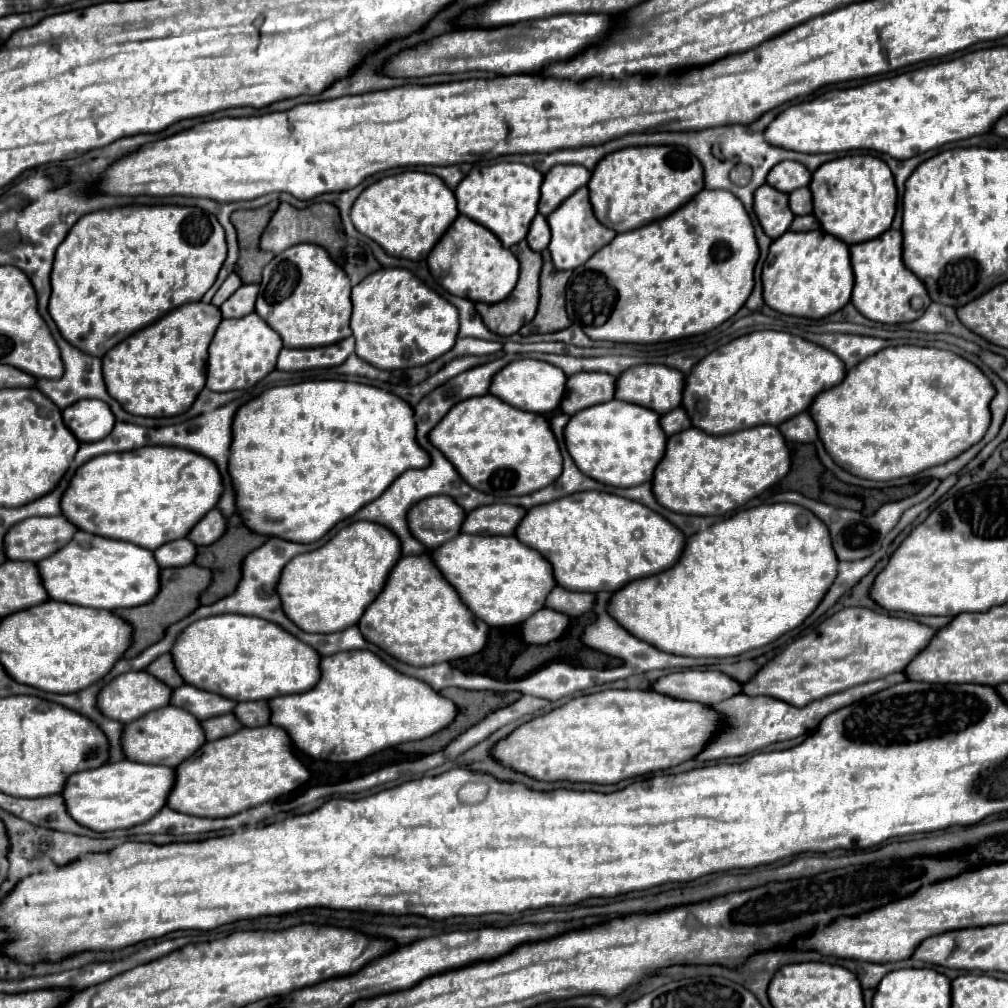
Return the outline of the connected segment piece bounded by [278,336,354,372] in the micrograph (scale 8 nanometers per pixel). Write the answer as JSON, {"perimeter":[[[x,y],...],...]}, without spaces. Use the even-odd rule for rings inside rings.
{"perimeter":[[[354,336],[322,348],[302,348],[302,350],[282,348],[278,356],[278,370],[300,372],[312,368],[332,368],[340,366],[352,352],[354,352]]]}

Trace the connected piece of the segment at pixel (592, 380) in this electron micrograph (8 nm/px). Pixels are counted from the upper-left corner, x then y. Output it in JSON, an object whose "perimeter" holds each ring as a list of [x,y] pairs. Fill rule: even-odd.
{"perimeter":[[[578,372],[574,376],[568,376],[560,410],[572,416],[584,408],[608,402],[614,398],[614,388],[616,378],[606,376],[604,372]]]}

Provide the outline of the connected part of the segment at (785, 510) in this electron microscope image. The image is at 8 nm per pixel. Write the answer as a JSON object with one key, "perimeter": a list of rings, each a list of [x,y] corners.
{"perimeter":[[[764,504],[742,510],[686,538],[678,562],[666,572],[632,580],[610,596],[608,614],[638,640],[680,656],[726,658],[774,642],[802,624],[820,604],[838,574],[838,558],[830,548],[826,526],[796,504]]]}

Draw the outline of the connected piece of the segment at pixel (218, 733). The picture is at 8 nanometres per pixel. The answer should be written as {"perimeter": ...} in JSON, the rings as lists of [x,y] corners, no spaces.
{"perimeter":[[[222,714],[210,720],[202,720],[200,722],[206,740],[218,740],[222,736],[230,736],[230,732],[238,732],[242,728],[242,724],[238,724],[238,720],[234,720],[232,714]]]}

